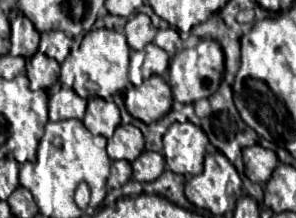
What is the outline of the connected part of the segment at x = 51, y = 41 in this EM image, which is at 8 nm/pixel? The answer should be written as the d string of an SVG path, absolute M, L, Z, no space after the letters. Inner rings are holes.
M46 31L42 33L40 51L62 63L70 53L70 39L62 31Z

